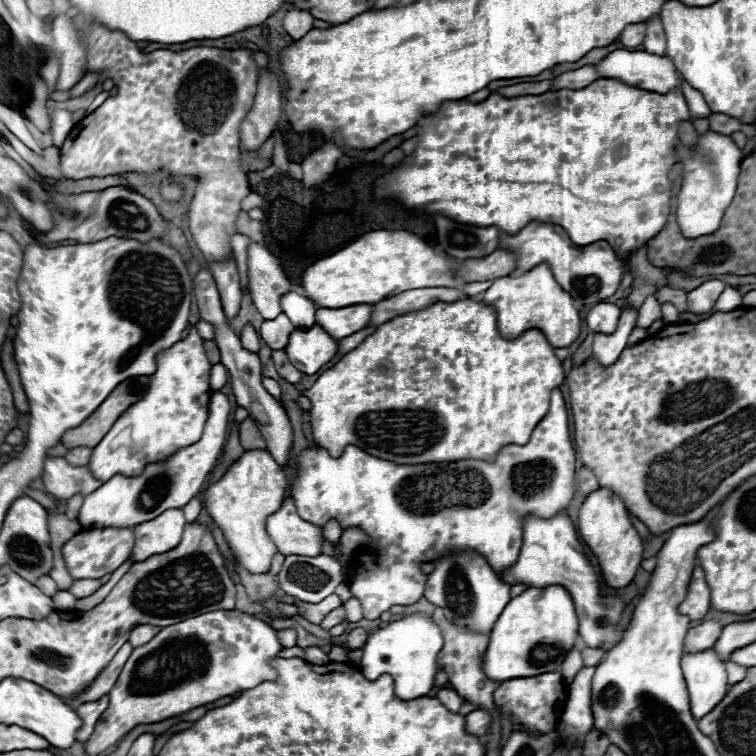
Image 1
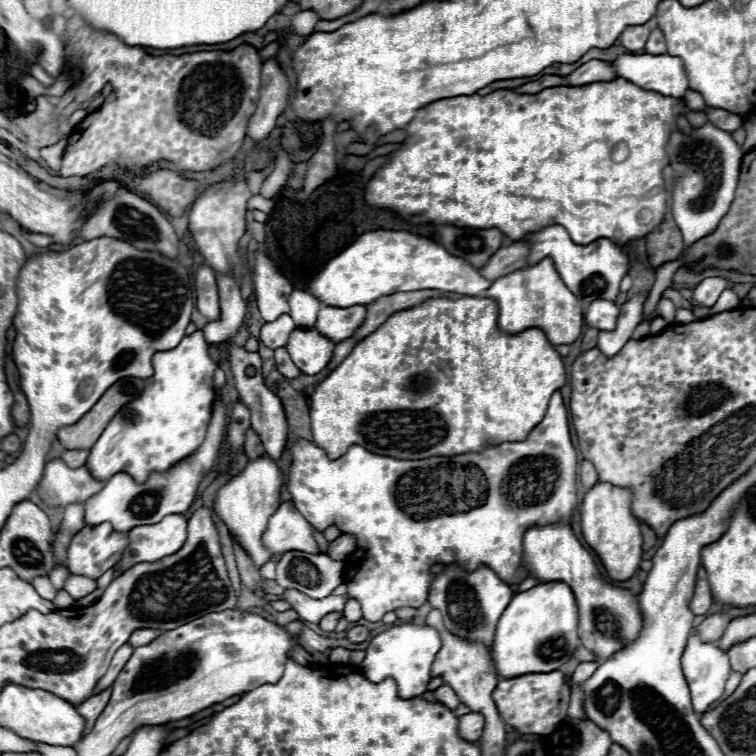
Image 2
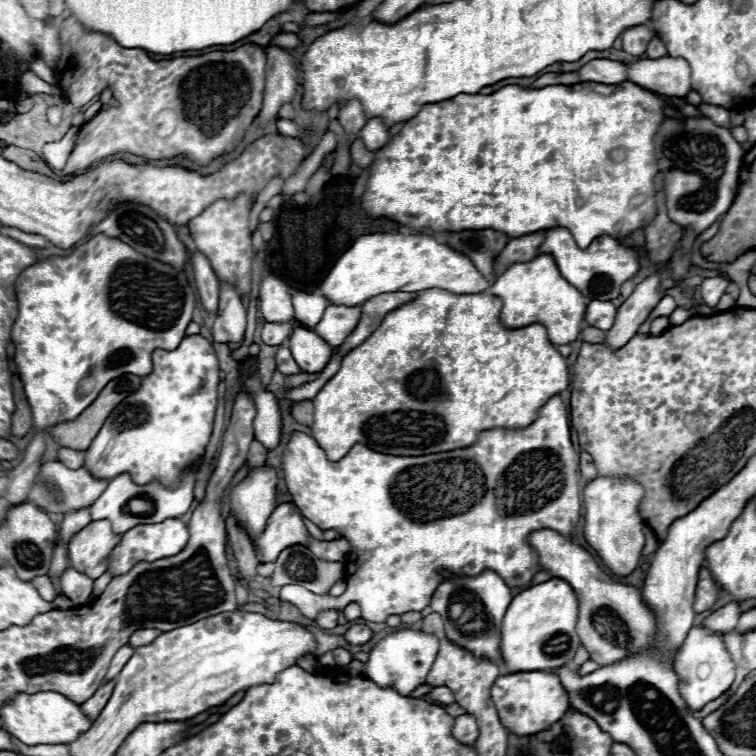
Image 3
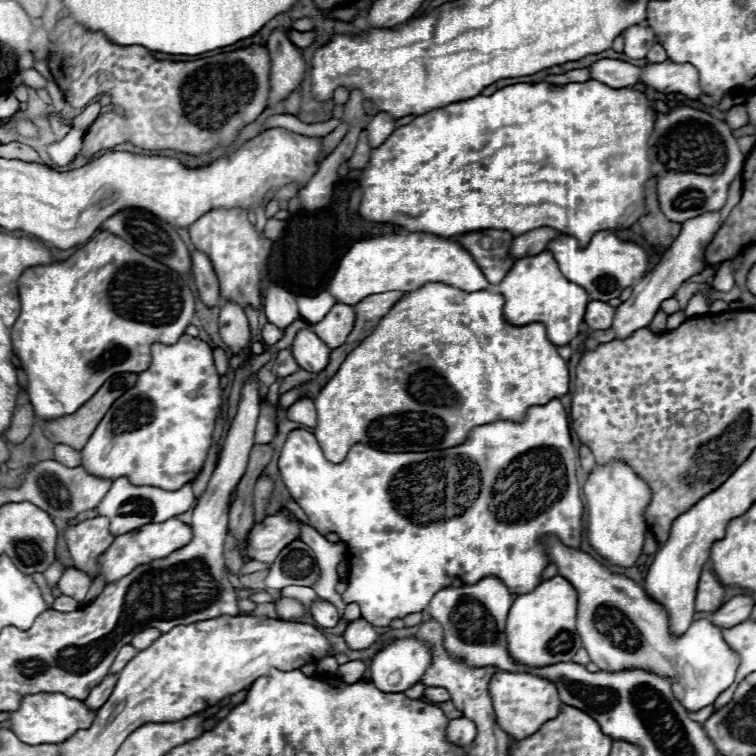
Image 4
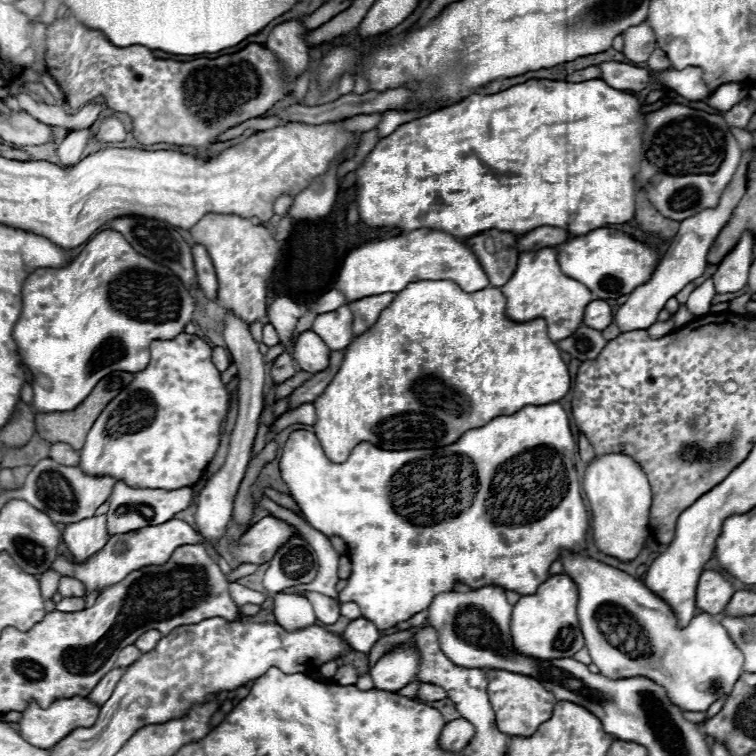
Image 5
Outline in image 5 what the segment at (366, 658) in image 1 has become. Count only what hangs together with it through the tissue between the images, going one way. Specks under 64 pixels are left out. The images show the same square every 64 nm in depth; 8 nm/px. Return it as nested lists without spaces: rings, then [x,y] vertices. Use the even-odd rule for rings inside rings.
[[[398,648],[382,656],[372,668],[370,676],[374,680],[374,688],[396,692],[410,684],[420,670],[420,656],[412,648]]]

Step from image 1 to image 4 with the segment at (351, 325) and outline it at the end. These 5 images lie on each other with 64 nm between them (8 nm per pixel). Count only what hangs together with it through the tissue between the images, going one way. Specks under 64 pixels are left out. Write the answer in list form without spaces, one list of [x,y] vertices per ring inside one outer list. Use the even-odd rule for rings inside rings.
[[[336,304],[320,322],[312,324],[312,330],[330,348],[338,348],[346,342],[354,326],[354,308],[348,304]]]

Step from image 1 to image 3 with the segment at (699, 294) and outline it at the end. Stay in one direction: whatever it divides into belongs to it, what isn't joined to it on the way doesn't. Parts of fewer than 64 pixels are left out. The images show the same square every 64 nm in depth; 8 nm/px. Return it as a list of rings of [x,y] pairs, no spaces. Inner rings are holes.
[[[716,276],[716,278],[706,278],[702,284],[700,284],[700,296],[702,296],[702,300],[706,302],[706,306],[710,306],[710,308],[716,308],[716,304],[720,302],[720,296],[724,294],[724,290],[728,288],[728,284],[730,284],[730,280],[728,278],[720,278],[720,276]]]

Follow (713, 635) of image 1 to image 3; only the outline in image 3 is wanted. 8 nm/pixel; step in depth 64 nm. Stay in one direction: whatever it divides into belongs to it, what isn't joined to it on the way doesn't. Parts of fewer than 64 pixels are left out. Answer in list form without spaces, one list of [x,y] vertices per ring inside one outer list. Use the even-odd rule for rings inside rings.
[[[736,600],[736,602],[730,602],[730,604],[718,608],[716,612],[712,612],[712,614],[704,620],[704,624],[706,624],[706,628],[710,628],[712,632],[724,634],[724,632],[730,632],[730,630],[738,624],[740,616],[742,616],[742,602]]]

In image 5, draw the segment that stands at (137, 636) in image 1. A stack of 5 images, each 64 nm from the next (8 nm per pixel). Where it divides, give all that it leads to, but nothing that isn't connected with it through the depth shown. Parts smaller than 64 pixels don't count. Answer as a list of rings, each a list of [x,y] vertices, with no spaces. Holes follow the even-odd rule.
[[[148,630],[148,632],[144,632],[134,644],[136,644],[142,652],[150,652],[150,650],[156,648],[156,644],[158,644],[160,638],[162,638],[162,634],[160,634],[158,630]]]

